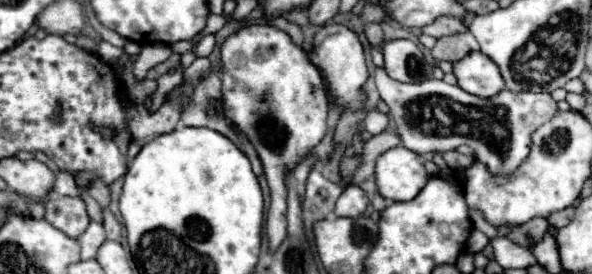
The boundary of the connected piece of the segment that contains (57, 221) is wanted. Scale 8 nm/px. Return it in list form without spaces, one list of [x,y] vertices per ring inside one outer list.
[[[54,197],[46,203],[46,221],[76,239],[88,227],[90,217],[78,197]]]

